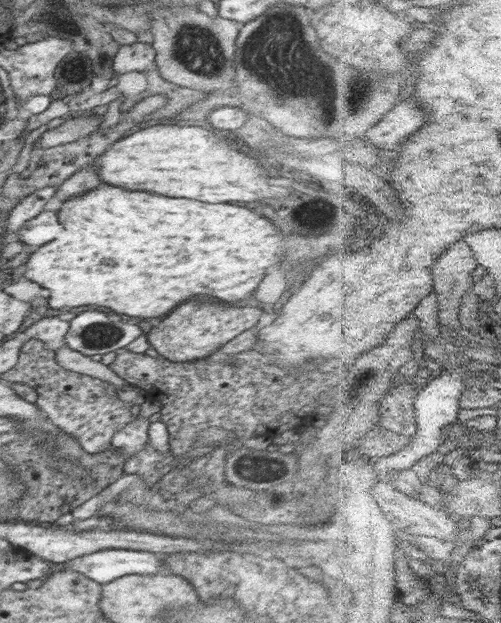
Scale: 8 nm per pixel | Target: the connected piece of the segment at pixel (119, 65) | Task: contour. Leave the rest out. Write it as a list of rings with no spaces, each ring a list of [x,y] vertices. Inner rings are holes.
[[[135,43],[122,45],[113,59],[113,70],[117,75],[127,72],[146,73],[155,67],[155,50],[153,45],[146,43]]]

